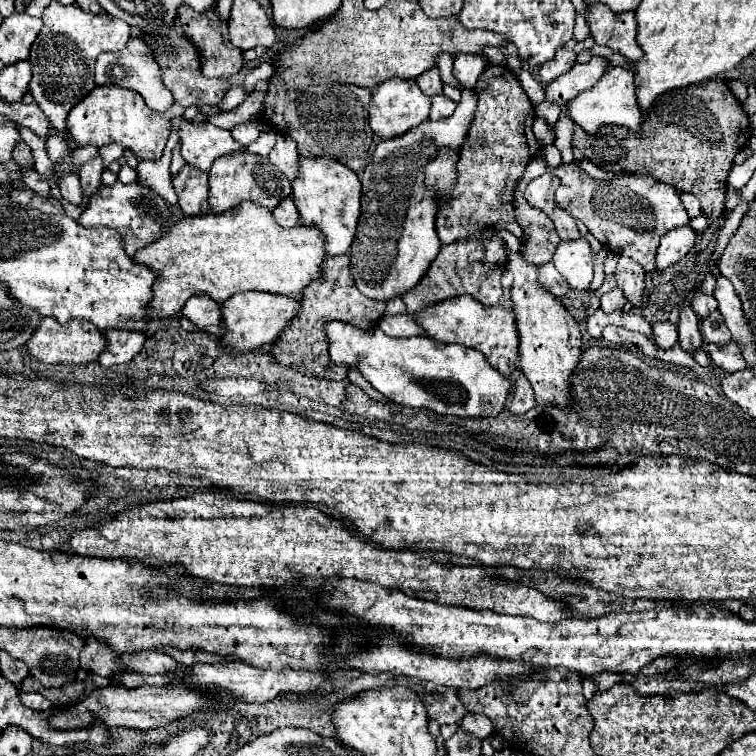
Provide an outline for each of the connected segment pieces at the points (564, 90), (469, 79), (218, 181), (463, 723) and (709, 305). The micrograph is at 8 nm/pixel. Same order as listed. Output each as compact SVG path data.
M593 56L589 62L577 62L569 72L547 84L547 100L557 104L569 102L579 92L595 86L595 82L605 74L607 66L609 60L603 56Z
M457 54L453 74L465 88L473 88L477 82L477 76L485 70L487 58L481 54Z
M241 150L239 154L227 154L225 158L217 158L217 162L213 162L209 170L209 206L215 214L227 212L233 206L239 206L243 200L251 200L273 210L289 194L291 182L279 170L275 172L267 158L253 156L247 150Z
M465 714L457 724L459 724L461 732L467 732L467 734L471 734L475 738L481 738L481 740L487 738L493 732L491 720L483 714Z
M697 292L691 306L693 306L693 312L703 320L703 318L707 318L713 310L717 310L717 300L715 300L711 294L701 294L701 292Z

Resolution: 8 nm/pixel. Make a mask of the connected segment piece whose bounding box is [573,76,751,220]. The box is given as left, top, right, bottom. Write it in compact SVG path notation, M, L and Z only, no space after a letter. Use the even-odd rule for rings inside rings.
M719 76L661 94L651 108L645 110L639 132L623 126L601 126L597 134L587 134L581 126L573 130L573 146L595 166L613 174L651 174L679 192L691 192L701 200L701 212L711 220L725 212L727 174L733 158L749 138L749 116Z

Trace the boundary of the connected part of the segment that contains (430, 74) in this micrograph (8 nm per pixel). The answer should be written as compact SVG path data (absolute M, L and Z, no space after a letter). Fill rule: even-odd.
M439 68L427 70L425 74L415 78L417 86L423 90L423 94L427 96L435 96L435 94L443 94L443 80L439 76Z

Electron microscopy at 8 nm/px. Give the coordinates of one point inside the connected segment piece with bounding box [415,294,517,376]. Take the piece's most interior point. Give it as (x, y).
(462, 320)

